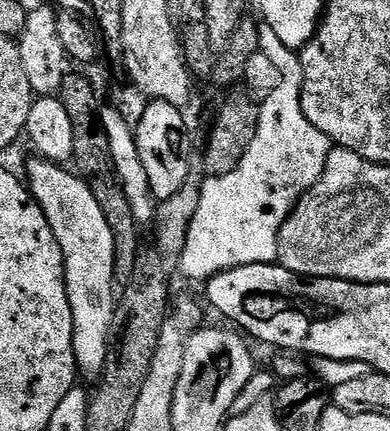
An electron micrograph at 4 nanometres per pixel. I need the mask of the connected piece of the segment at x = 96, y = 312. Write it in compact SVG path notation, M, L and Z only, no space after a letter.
M33 156L27 164L27 176L25 175L28 191L42 206L46 220L61 246L63 254L64 272L66 274L66 294L70 304L74 340L72 352L75 356L76 367L83 373L91 368L91 350L106 351L114 335L115 306L117 292L113 290L113 284L117 280L115 271L115 236L112 232L102 207L96 197L92 185L80 175L67 171L66 167L56 164L55 161L46 160L40 156Z

